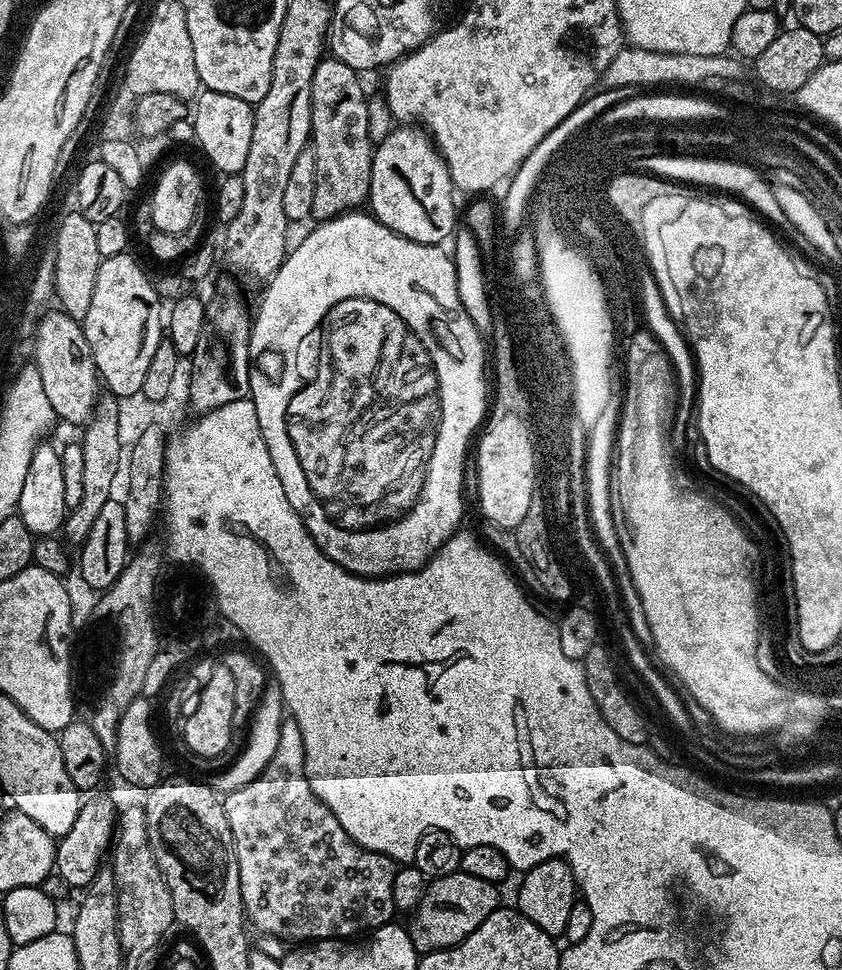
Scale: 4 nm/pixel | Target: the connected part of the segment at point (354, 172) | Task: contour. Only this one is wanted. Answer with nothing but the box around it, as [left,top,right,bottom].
[310,58,374,221]

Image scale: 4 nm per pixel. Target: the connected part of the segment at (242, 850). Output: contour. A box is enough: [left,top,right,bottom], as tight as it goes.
[223,722,397,942]

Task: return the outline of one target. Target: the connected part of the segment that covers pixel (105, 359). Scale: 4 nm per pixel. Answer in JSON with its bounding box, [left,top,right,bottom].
[82,252,166,398]

